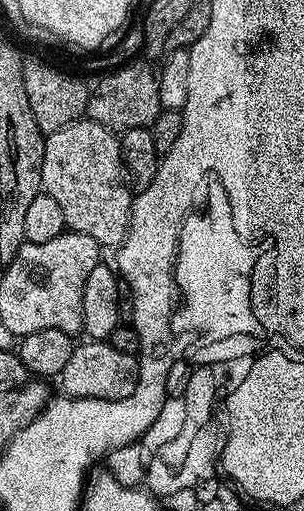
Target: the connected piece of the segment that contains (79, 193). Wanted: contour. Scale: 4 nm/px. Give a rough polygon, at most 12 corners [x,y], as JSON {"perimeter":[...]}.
{"perimeter":[[83,118],[49,133],[42,191],[69,231],[118,246],[132,189],[119,137]]}

